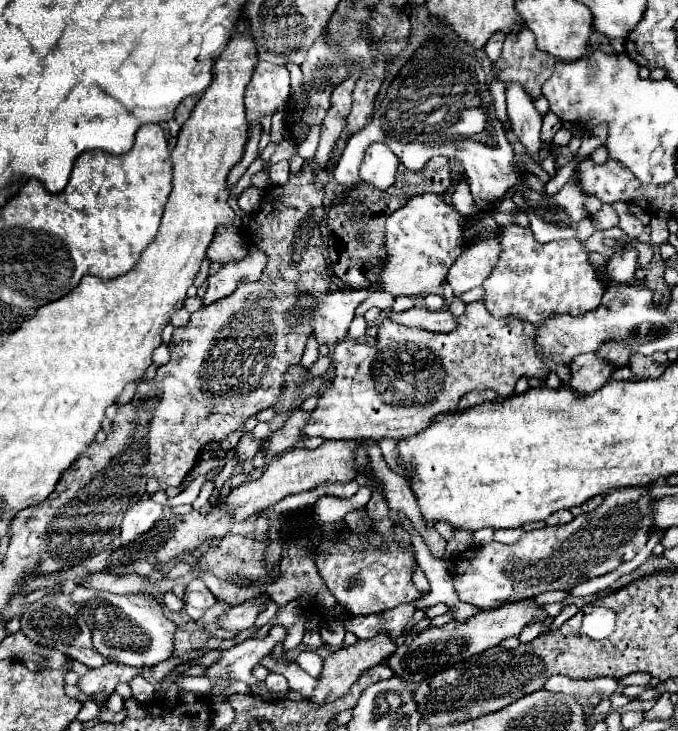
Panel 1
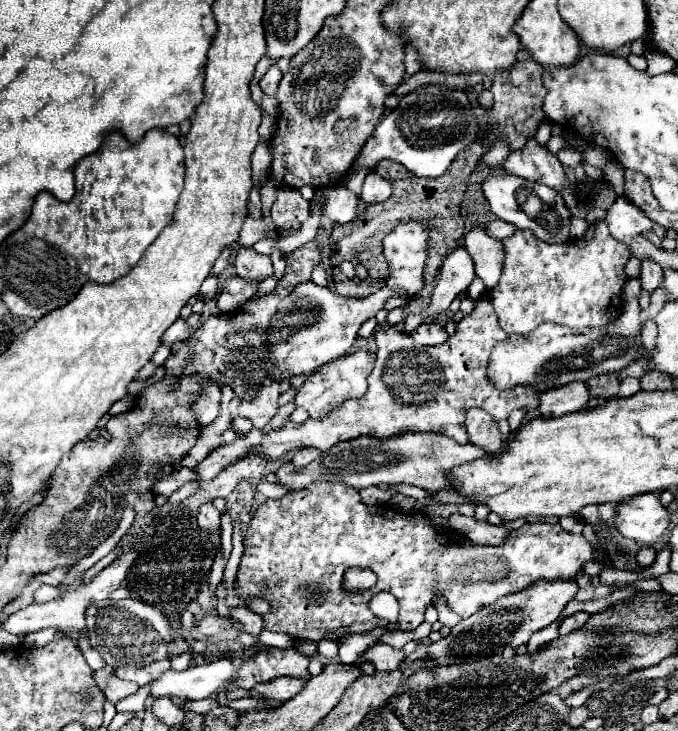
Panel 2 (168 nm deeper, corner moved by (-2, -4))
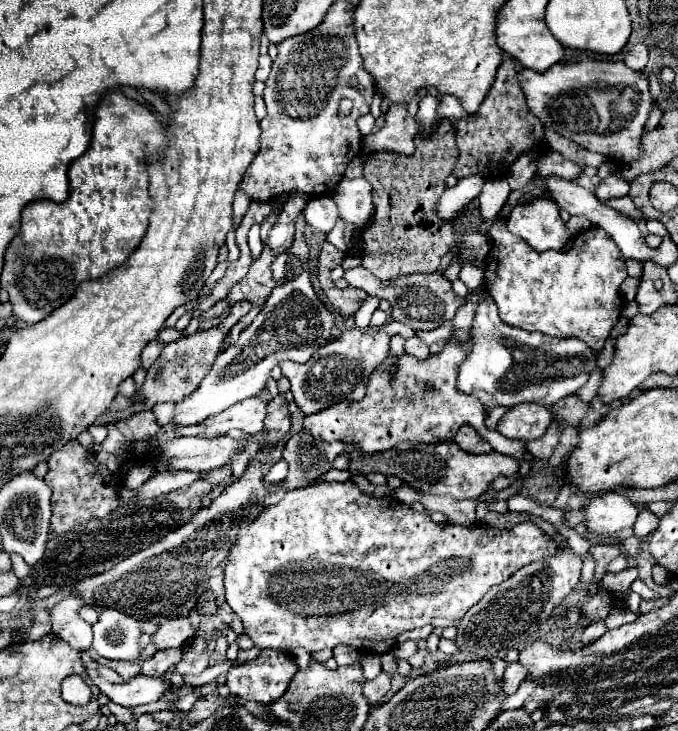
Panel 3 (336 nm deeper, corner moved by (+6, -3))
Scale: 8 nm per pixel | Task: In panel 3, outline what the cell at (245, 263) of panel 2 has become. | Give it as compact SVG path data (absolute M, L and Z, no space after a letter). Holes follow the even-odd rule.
M266 246L262 256L252 262L248 274L230 290L228 298L216 302L208 312L202 312L200 322L218 318L222 314L222 310L226 308L226 304L234 304L240 300L248 300L250 304L264 308L268 294L278 286L278 282L274 280L274 274L272 274L272 262L274 262L274 252Z

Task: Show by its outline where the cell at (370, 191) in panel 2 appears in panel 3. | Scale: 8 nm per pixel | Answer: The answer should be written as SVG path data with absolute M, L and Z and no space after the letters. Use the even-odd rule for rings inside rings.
M342 178L340 186L336 186L334 194L338 216L344 222L352 222L358 226L358 230L364 230L370 226L374 204L372 204L372 186L364 178Z

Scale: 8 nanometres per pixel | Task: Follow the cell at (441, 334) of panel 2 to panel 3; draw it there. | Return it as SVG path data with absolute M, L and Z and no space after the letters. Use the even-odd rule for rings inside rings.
M418 336L408 338L408 340L406 340L406 344L404 344L404 348L406 348L406 352L408 352L410 356L414 356L414 358L418 358L418 360L424 360L424 358L428 358L428 356L430 356L428 346L426 346Z

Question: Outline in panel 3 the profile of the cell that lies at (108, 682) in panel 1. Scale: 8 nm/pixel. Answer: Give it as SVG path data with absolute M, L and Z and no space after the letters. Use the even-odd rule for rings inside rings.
M182 648L156 652L154 658L142 664L142 674L144 676L164 676L170 670L170 666L176 666L180 660L182 660Z

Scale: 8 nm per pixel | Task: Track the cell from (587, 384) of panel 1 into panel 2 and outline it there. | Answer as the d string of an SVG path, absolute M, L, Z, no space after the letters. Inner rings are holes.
M568 383L568 387L556 387L540 395L540 415L542 417L562 417L580 411L590 399L590 389L586 383Z

